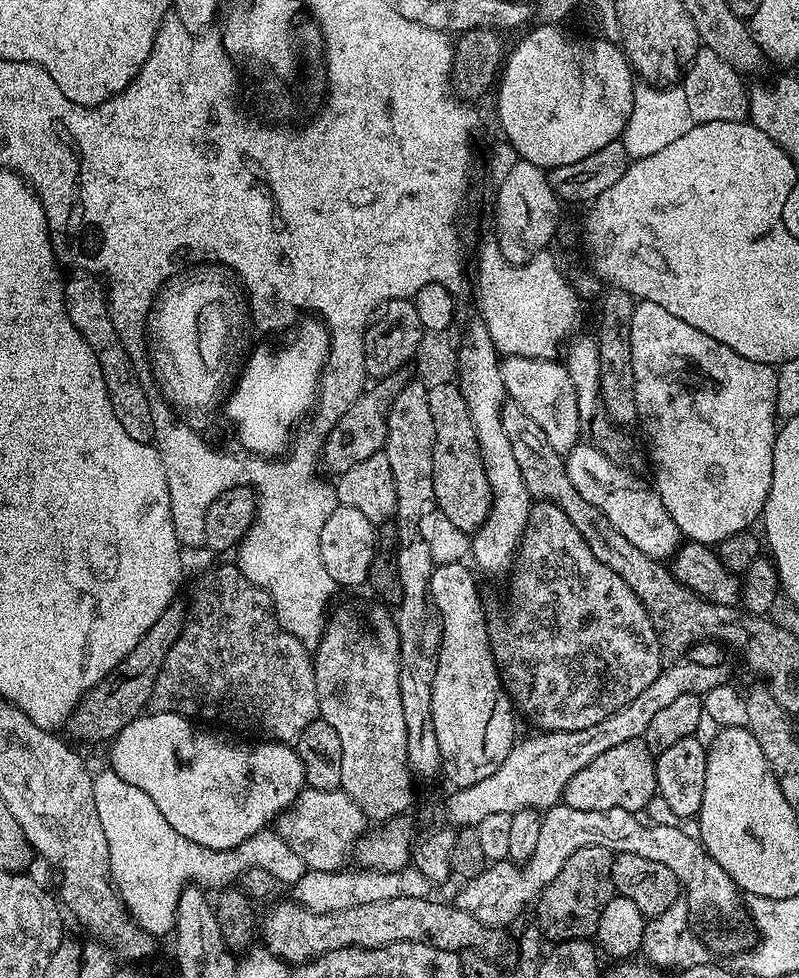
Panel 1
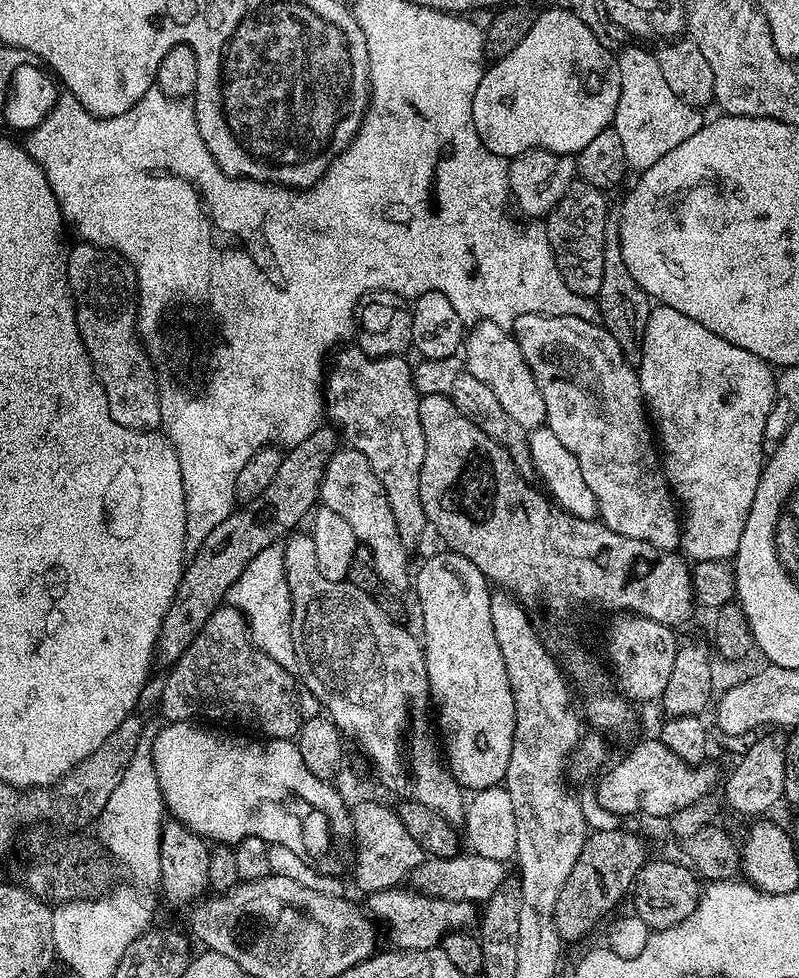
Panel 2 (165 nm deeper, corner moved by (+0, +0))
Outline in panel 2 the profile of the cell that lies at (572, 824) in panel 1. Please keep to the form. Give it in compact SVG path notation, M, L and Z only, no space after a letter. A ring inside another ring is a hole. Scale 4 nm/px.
M407 887L384 888L367 897L366 911L373 921L388 927L388 936L397 949L417 952L434 948L448 932L462 932L471 929L478 920L478 908L470 900L443 900L433 896L421 896L419 891Z

